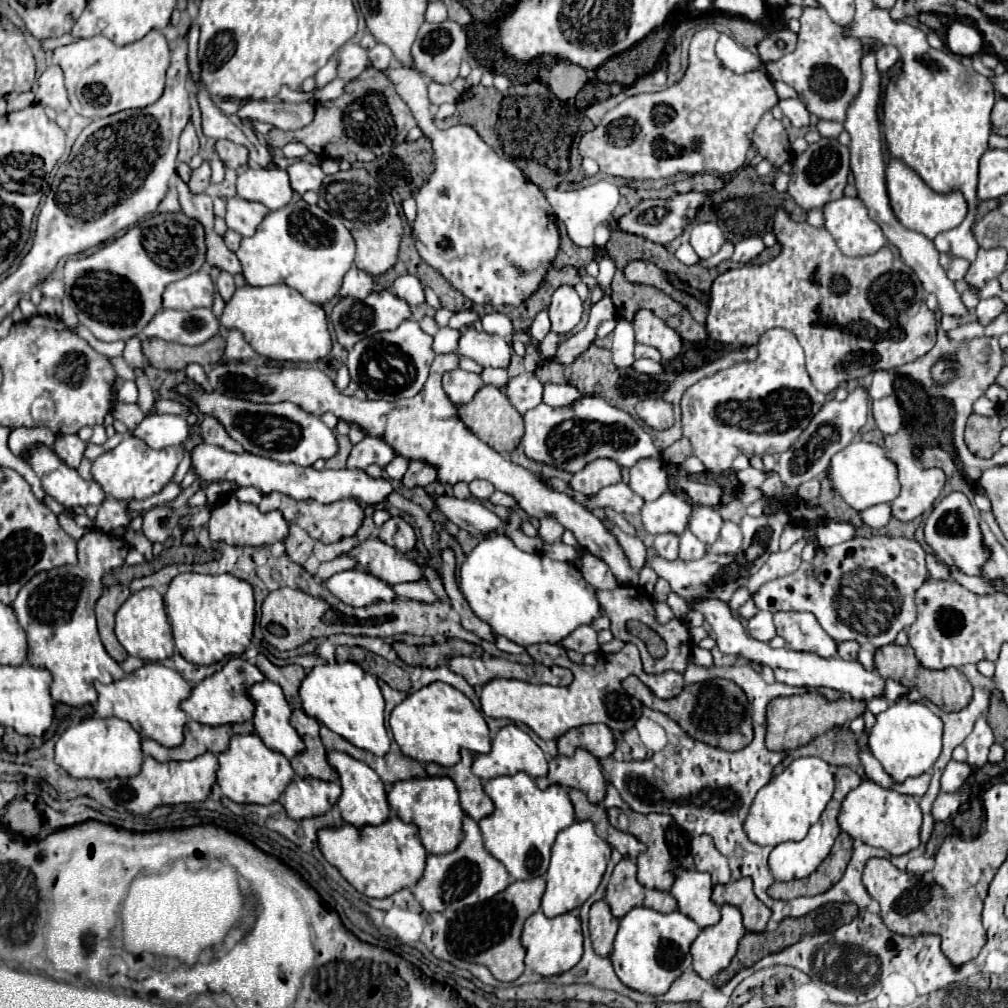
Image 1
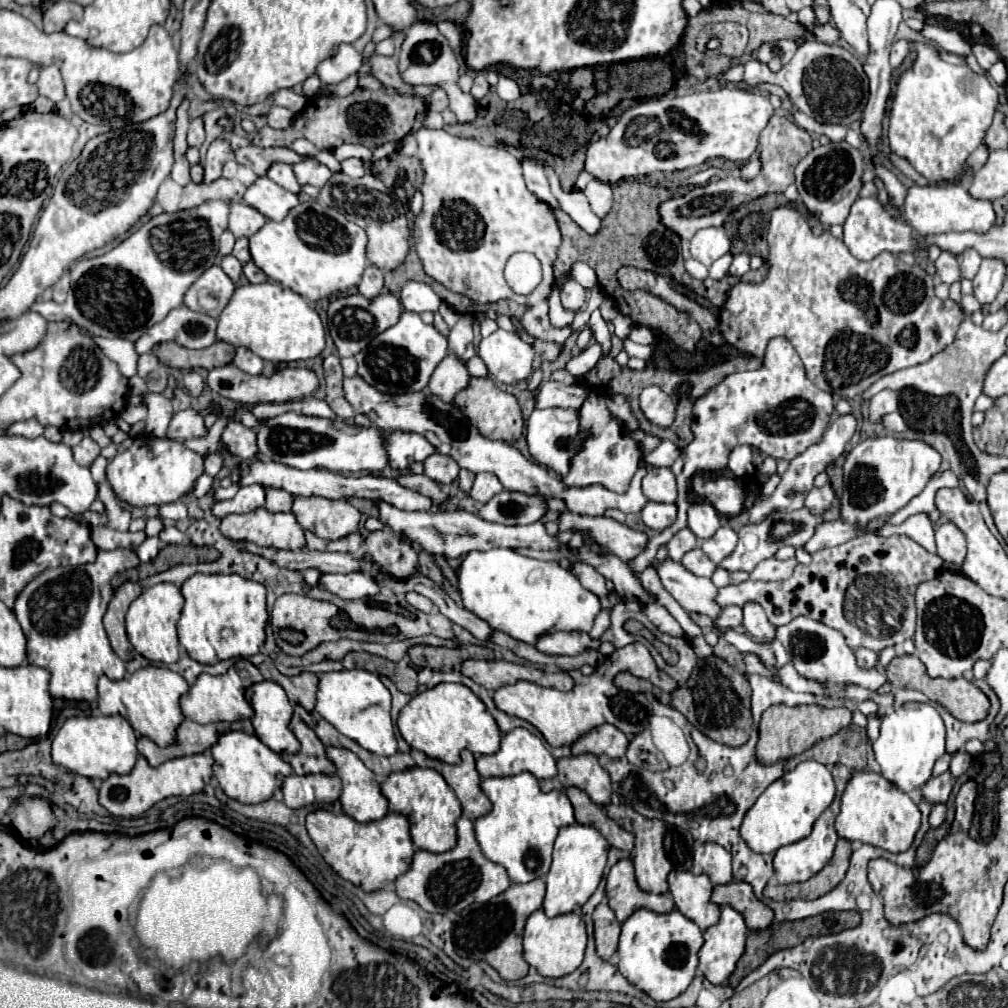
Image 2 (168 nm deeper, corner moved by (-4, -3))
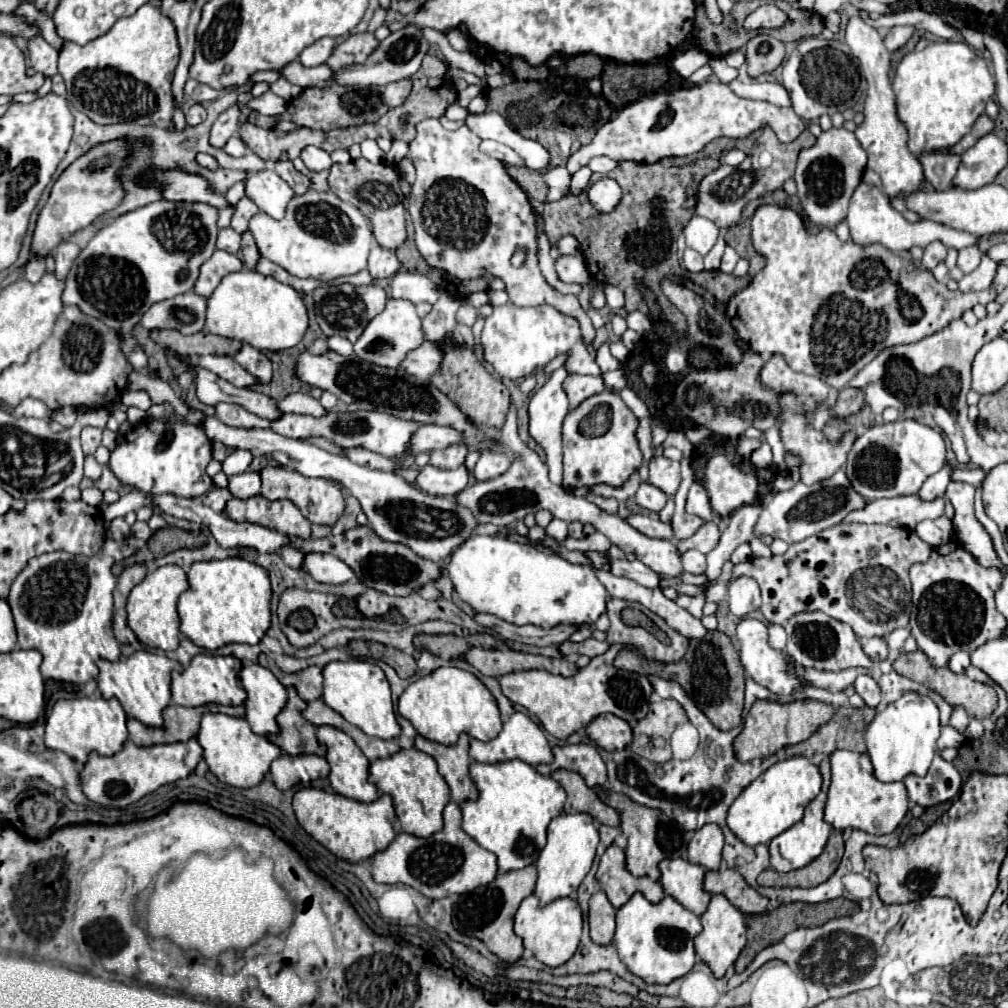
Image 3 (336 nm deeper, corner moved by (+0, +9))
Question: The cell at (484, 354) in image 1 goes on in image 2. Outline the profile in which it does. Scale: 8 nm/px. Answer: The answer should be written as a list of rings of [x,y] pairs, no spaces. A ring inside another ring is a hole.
[[[501,328],[495,330],[489,338],[483,338],[479,344],[479,358],[485,362],[489,374],[501,384],[517,384],[521,380],[527,380],[533,374],[535,358],[555,362],[561,352],[563,352],[563,344],[545,342],[545,340],[535,340],[533,344],[529,344],[529,342],[523,342],[515,332],[501,330]]]

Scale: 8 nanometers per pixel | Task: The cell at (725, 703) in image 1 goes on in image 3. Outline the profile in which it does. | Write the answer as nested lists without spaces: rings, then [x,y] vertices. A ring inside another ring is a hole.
[[[707,632],[701,640],[691,640],[691,646],[681,662],[661,664],[655,660],[643,658],[635,650],[621,650],[615,658],[615,668],[629,670],[643,676],[659,676],[665,680],[675,680],[683,686],[687,696],[697,704],[697,708],[713,722],[719,730],[731,730],[741,724],[743,714],[743,688],[745,676],[743,666],[739,662],[739,652],[731,644],[731,640],[721,632]]]

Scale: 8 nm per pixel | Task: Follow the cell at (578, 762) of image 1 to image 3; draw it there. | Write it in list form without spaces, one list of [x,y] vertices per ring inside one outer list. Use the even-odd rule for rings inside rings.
[[[567,744],[567,746],[555,746],[553,748],[555,760],[551,767],[541,764],[536,767],[536,771],[541,775],[550,775],[552,770],[571,770],[583,776],[585,784],[589,788],[593,786],[603,786],[607,782],[607,768],[605,762],[601,760],[599,752],[591,744]]]

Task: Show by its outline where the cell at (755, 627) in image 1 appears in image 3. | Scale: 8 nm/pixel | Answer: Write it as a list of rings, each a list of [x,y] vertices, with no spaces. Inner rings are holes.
[[[741,576],[737,578],[727,592],[729,598],[729,608],[735,616],[739,618],[747,618],[751,612],[759,610],[759,602],[761,602],[761,594],[759,594],[759,586],[753,578]]]

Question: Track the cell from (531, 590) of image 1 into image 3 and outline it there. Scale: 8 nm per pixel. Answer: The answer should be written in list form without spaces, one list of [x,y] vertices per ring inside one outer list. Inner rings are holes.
[[[473,536],[451,554],[447,570],[457,594],[473,610],[493,614],[517,626],[533,624],[551,628],[559,624],[595,624],[605,612],[607,590],[589,566],[571,564],[557,554],[543,554],[529,544]]]

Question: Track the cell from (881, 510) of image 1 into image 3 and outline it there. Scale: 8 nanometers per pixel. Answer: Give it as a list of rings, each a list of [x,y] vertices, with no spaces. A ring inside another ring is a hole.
[[[967,468],[967,470],[953,470],[951,480],[961,480],[969,484],[981,484],[985,478],[985,472],[979,468]]]

